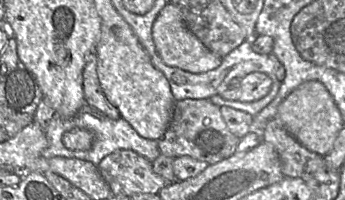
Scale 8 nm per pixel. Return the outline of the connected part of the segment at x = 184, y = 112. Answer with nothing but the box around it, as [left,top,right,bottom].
[158,99,240,165]

